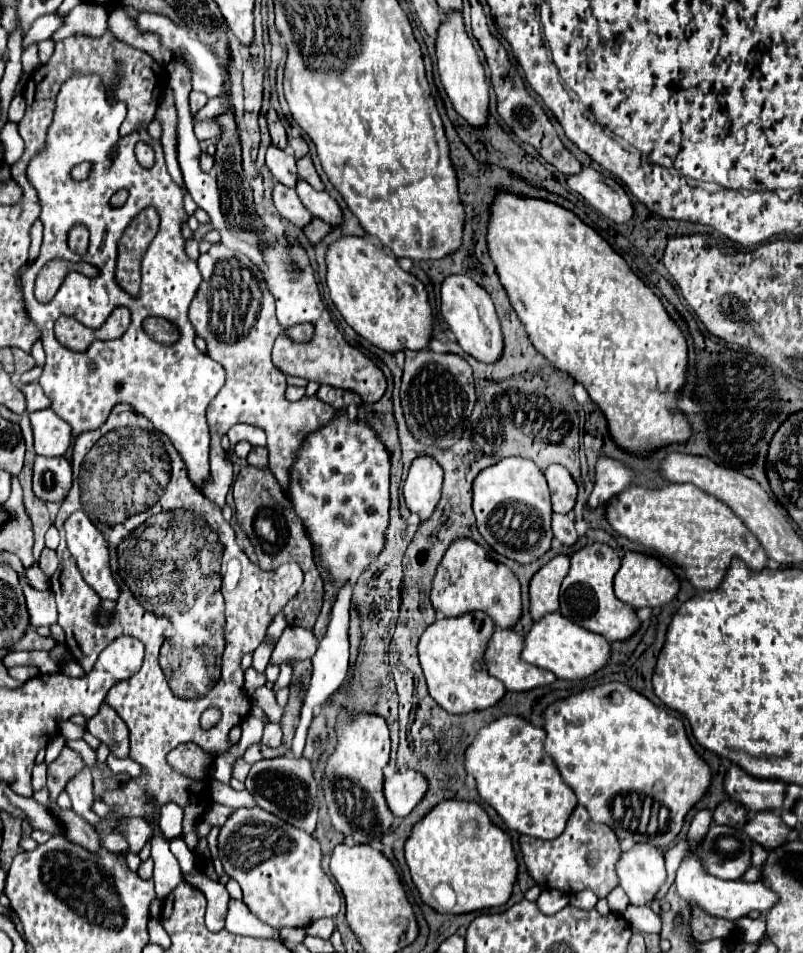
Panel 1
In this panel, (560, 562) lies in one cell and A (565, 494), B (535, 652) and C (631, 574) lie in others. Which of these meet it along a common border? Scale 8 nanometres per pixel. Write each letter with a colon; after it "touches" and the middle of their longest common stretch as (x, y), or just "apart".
A: apart
B: touches (545, 614)
C: apart

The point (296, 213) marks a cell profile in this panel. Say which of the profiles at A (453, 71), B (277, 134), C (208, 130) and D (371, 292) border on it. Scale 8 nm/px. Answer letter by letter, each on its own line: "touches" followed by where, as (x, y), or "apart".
A: apart
B: apart
C: apart
D: apart

